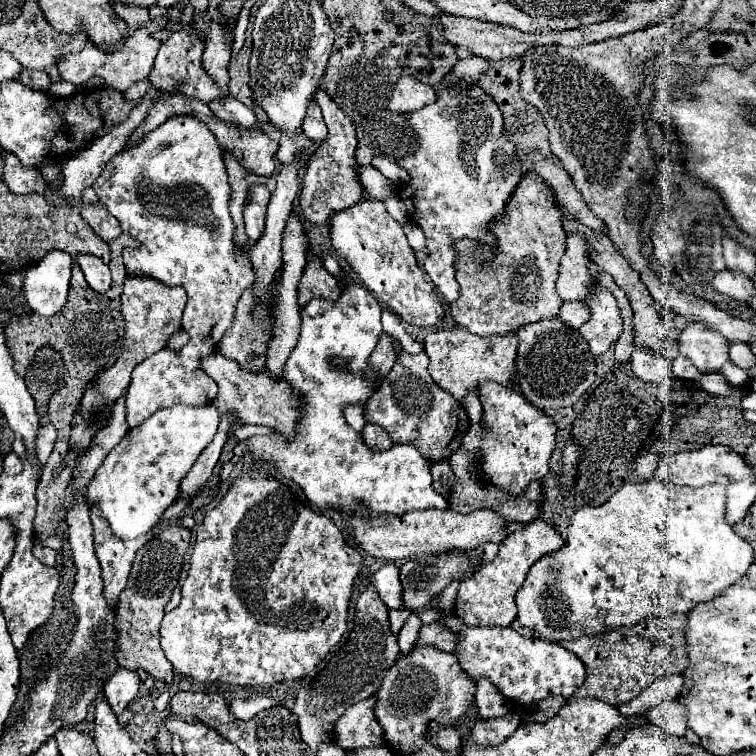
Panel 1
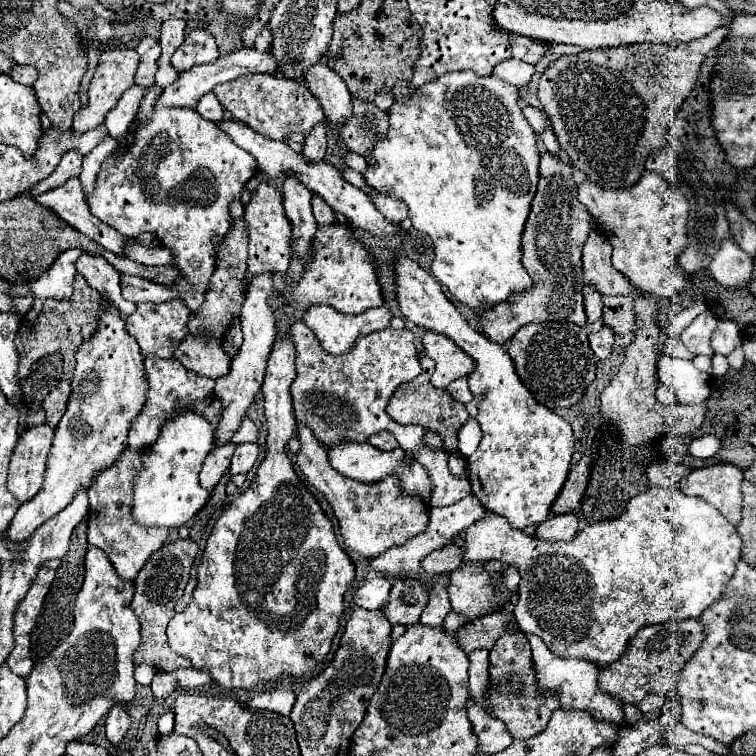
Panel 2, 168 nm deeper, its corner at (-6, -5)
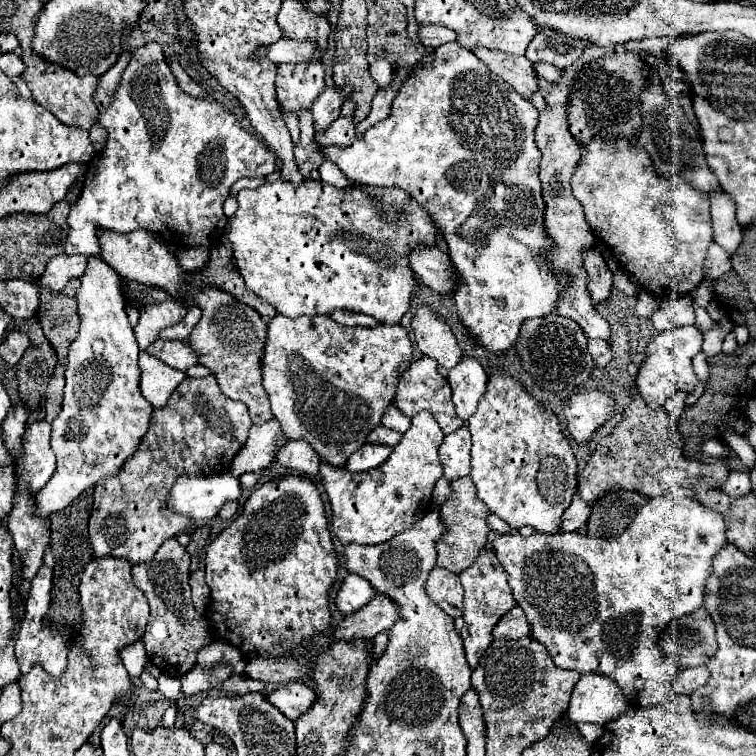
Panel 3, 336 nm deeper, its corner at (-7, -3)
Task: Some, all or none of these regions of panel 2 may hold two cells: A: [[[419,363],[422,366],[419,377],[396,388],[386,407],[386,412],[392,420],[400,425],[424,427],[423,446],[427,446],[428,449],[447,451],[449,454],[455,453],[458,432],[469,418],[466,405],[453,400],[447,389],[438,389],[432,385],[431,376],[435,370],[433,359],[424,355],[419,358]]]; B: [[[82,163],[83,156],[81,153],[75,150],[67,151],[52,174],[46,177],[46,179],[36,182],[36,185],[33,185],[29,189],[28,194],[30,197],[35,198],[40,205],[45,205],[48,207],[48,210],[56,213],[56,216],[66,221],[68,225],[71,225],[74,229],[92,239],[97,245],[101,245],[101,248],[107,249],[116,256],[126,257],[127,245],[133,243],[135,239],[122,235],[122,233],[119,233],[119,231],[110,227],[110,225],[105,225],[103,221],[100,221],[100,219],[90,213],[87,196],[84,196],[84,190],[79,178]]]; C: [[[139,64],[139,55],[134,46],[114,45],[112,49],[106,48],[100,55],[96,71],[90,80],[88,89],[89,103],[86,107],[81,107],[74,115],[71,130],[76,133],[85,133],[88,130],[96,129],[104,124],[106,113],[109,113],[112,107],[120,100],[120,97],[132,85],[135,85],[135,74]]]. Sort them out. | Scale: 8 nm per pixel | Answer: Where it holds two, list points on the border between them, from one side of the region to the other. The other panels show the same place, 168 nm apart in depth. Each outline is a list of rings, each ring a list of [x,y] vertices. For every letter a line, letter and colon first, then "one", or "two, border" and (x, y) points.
A: two, border (425, 430), (428, 429), (435, 432), (443, 441), (445, 450)
B: two, border (78, 177), (72, 176), (61, 185), (48, 189), (35, 198)
C: one

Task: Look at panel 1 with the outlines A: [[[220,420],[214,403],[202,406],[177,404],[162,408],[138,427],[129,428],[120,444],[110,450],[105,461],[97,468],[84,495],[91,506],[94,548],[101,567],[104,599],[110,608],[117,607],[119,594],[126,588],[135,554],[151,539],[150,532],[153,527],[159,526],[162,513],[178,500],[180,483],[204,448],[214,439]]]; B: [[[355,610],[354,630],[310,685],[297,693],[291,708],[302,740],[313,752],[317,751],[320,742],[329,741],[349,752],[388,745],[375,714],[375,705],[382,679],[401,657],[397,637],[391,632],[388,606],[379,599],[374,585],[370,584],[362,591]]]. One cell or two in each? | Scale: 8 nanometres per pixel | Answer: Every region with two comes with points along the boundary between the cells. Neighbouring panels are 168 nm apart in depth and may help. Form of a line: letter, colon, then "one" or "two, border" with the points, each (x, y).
A: two, border (91, 507), (98, 511), (110, 531), (119, 539), (149, 534)
B: two, border (376, 693), (353, 703), (336, 720), (332, 733), (333, 740)

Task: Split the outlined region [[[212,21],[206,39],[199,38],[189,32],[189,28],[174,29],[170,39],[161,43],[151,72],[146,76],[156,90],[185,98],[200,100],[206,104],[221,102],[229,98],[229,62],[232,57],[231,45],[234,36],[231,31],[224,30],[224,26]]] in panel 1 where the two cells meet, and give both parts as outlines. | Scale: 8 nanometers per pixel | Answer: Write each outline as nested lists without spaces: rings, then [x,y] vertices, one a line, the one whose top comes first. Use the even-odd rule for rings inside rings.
[[[212,21],[211,28],[208,30],[205,39],[205,47],[203,53],[203,68],[206,75],[213,80],[213,84],[221,91],[218,102],[229,98],[229,62],[232,57],[231,45],[234,36],[231,31],[224,30],[224,26],[216,24],[218,21]]]
[[[178,27],[178,29],[174,29],[172,36],[166,43],[161,43],[152,70],[146,74],[148,81],[156,90],[171,96],[180,95],[200,100],[206,104],[218,102],[219,95],[222,93],[217,85],[213,84],[213,80],[206,75],[203,68],[205,39],[189,32],[188,27]]]

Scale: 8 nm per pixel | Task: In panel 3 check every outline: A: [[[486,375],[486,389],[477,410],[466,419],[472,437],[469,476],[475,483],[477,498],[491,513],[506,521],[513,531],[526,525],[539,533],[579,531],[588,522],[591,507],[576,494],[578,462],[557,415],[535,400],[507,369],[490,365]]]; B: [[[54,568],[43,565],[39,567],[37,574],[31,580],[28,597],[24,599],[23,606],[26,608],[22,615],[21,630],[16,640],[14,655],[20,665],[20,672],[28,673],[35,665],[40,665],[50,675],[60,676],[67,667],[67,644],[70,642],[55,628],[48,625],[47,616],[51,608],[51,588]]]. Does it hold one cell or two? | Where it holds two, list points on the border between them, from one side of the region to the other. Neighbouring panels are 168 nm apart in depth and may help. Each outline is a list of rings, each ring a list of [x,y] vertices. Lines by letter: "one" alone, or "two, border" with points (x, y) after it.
A: two, border (575, 493), (560, 517), (560, 531)
B: one

